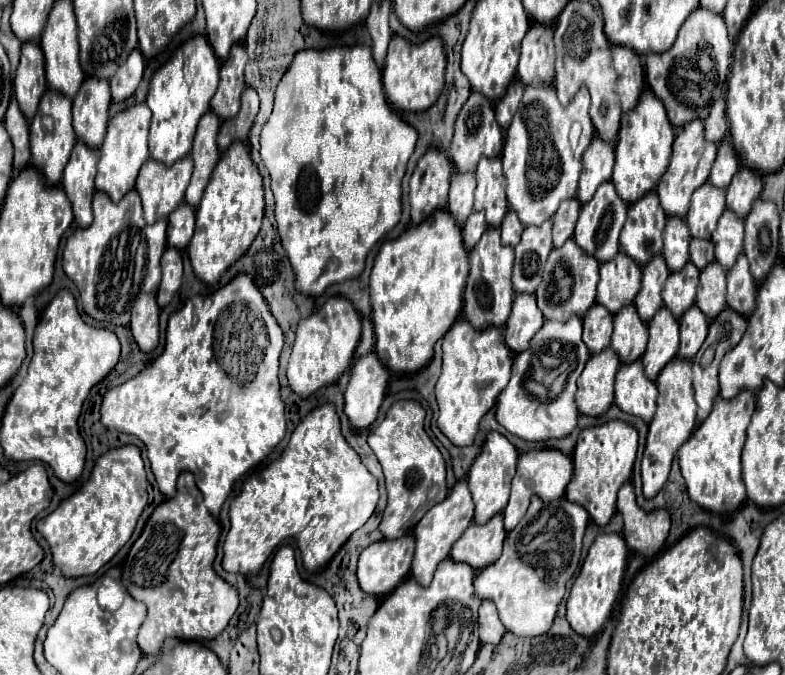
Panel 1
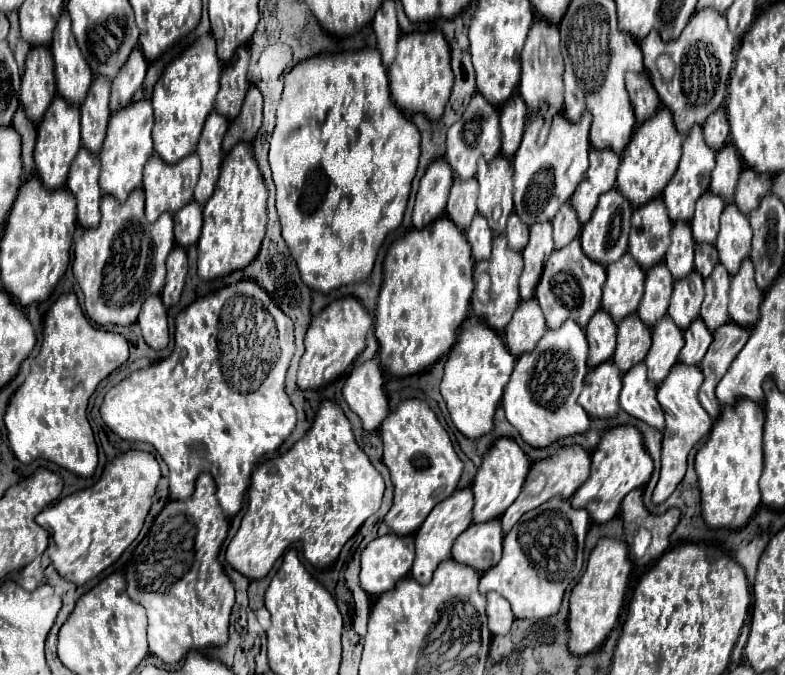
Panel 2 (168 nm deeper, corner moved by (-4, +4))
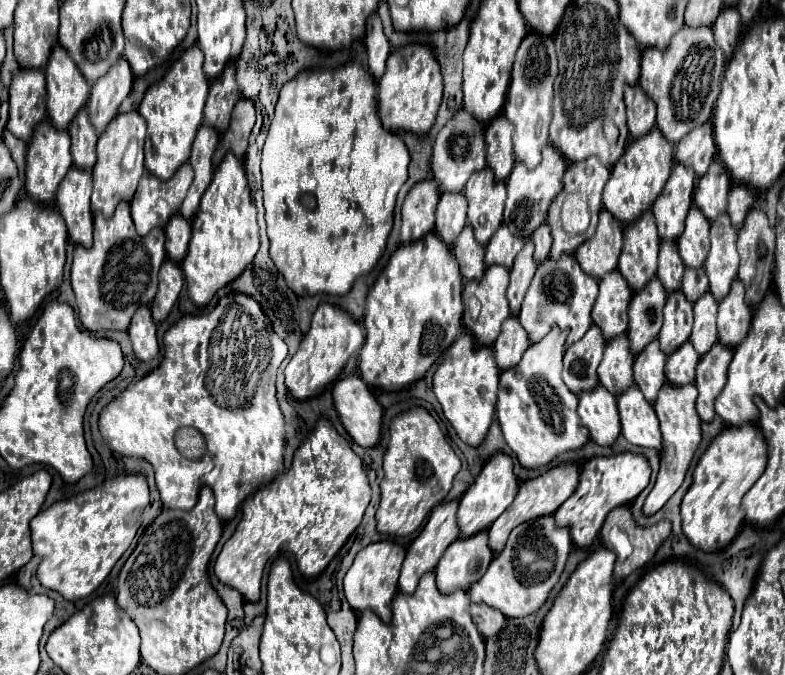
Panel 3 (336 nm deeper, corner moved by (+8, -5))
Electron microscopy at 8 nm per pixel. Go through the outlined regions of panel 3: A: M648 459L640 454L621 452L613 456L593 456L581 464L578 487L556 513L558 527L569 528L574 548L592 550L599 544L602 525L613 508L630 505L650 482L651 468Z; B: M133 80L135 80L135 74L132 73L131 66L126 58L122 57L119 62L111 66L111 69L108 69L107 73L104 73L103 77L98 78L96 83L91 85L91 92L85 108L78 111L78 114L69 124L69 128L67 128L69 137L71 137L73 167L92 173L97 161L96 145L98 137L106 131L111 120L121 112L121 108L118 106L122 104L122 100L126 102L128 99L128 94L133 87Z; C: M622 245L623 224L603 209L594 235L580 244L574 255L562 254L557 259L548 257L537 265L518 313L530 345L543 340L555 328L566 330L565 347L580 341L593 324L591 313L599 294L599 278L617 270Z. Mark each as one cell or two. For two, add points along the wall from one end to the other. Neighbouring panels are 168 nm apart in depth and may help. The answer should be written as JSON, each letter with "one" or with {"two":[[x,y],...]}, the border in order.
{"A":"one","B":{"two":[[85,107],[89,121],[99,134]]},"C":{"two":[[574,255],[579,265],[587,273],[598,279]]}}

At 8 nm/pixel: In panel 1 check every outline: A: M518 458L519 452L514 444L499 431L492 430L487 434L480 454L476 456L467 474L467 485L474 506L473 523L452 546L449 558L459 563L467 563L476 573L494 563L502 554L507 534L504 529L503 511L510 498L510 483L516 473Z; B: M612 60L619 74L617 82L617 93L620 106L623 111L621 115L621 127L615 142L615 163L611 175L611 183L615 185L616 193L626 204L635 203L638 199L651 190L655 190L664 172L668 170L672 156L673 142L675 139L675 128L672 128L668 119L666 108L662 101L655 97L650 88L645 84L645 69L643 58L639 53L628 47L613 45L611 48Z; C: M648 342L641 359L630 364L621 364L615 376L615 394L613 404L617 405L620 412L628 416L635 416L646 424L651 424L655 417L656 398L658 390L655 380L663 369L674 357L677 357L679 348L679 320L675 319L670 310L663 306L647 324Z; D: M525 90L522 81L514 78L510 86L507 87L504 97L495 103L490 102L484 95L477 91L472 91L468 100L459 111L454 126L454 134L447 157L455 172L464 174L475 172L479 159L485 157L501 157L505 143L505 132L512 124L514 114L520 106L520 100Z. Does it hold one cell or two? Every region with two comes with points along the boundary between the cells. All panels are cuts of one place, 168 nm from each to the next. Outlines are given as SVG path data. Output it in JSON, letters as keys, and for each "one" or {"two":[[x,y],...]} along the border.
{"A":{"two":[[502,514],[494,514],[482,523],[473,522]]},"B":{"two":[[646,87],[634,108],[623,112]]},"C":{"two":[[641,359],[643,372],[654,381]]},"D":{"two":[[494,103],[495,120],[504,132]]}}

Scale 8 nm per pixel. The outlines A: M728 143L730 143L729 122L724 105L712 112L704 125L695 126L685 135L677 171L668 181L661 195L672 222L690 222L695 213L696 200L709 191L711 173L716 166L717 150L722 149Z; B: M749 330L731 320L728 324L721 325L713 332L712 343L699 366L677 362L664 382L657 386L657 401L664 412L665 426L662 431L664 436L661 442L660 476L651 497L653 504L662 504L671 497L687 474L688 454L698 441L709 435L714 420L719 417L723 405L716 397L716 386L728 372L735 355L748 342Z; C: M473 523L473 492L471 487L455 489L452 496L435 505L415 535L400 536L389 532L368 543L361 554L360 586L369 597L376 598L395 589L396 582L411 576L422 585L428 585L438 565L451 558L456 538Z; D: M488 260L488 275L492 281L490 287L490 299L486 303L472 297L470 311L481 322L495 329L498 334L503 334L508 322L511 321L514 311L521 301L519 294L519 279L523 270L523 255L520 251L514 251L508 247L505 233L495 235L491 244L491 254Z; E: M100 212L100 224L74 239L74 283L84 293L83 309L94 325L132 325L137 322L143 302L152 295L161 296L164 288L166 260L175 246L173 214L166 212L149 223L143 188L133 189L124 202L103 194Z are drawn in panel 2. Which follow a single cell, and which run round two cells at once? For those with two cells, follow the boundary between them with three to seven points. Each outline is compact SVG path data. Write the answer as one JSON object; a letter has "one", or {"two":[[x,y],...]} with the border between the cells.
{"A":{"two":[[702,126],[703,140],[708,145],[717,149]]},"B":{"two":[[699,366],[702,382],[698,389],[697,397],[701,406],[713,421]]},"C":{"two":[[414,535],[414,558],[410,574]]},"D":"one","E":"one"}

